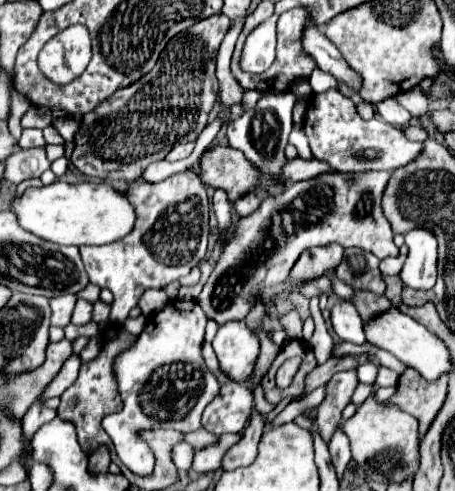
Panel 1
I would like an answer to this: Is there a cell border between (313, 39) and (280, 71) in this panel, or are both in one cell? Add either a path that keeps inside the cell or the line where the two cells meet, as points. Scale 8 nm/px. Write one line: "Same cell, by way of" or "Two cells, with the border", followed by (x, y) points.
Two cells, with the border (314, 22), (311, 22), (305, 28), (303, 36), (303, 46), (304, 49), (315, 59), (317, 68)

